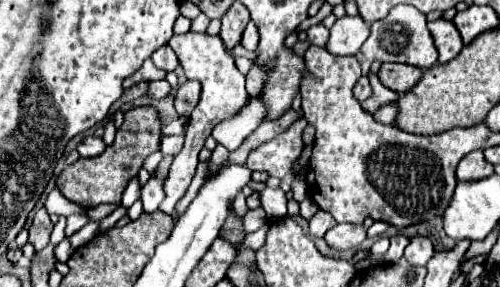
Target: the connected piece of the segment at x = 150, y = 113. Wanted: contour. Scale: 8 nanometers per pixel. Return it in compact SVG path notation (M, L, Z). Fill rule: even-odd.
M134 107L124 115L124 123L116 133L114 145L106 147L106 151L98 157L78 159L76 163L68 165L56 179L56 187L60 193L80 205L82 209L96 207L100 203L118 203L122 199L122 191L128 181L138 175L146 155L160 147L160 119L156 109L152 107Z

